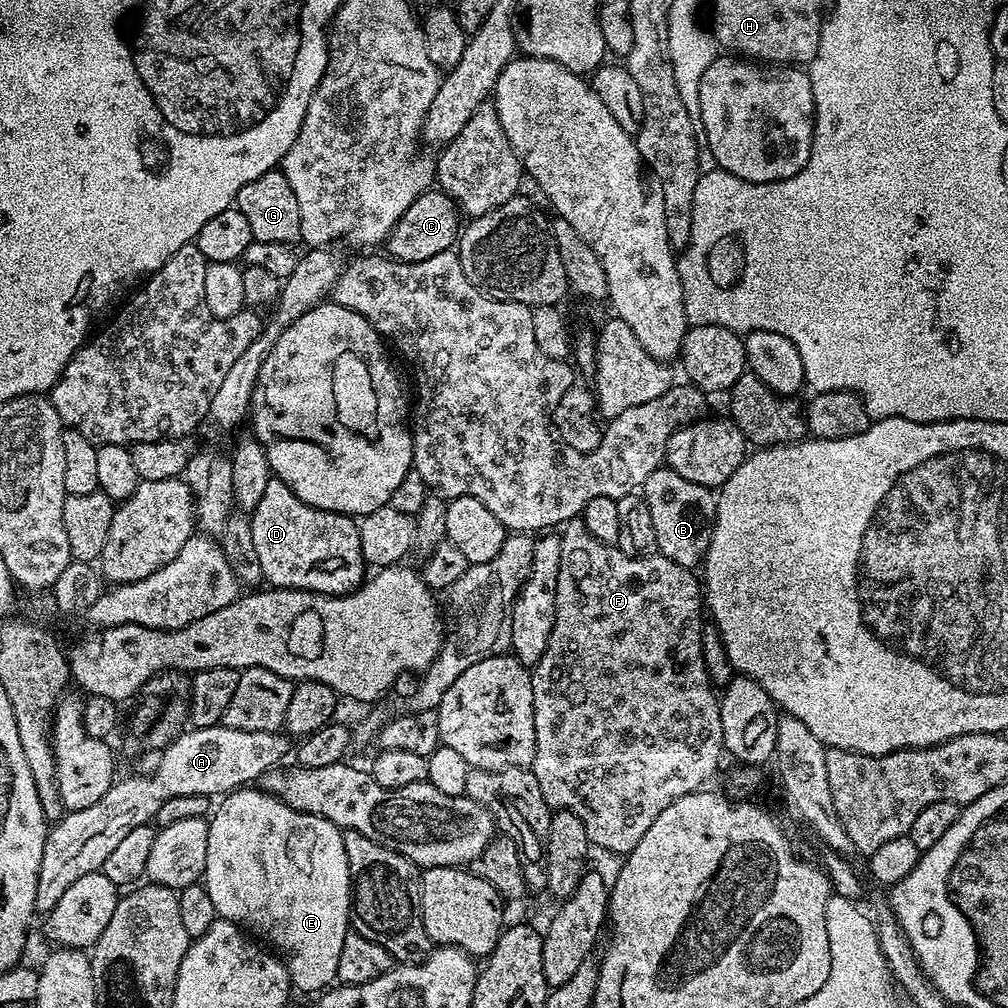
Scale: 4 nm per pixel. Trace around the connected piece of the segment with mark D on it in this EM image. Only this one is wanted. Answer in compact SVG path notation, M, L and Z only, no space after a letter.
M273 478L262 493L258 506L251 512L250 519L254 534L254 550L258 554L264 580L271 587L297 588L303 592L344 596L347 592L355 592L364 583L366 565L360 545L360 529L353 517L343 516L341 512L318 510L302 502L302 498L298 498L294 490L286 486L286 482Z

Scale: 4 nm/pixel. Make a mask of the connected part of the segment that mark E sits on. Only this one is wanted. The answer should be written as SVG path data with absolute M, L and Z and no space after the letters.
M245 786L236 789L235 792L229 792L219 801L219 804L220 809L217 812L215 809L208 820L206 866L202 877L204 889L210 894L210 898L214 902L217 917L221 920L229 920L231 924L240 925L253 937L259 938L265 945L275 949L288 969L288 979L295 991L297 988L300 992L316 994L327 989L336 980L338 953L342 950L342 938L346 938L346 934L350 931L350 917L352 914L352 879L350 878L350 866L346 862L344 832L338 826L334 826L334 822L330 822L321 816L294 810L282 803L276 796L272 796L268 792L262 792L256 786Z

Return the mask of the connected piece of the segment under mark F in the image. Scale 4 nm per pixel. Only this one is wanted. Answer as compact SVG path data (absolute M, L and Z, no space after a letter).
M577 518L569 520L563 525L562 531L559 533L560 545L562 546L562 562L558 570L558 598L556 599L556 617L554 618L554 630L550 634L550 646L546 646L546 654L542 654L542 658L531 669L532 673L532 689L534 690L534 742L536 743L536 756L532 759L530 765L534 778L538 778L538 786L542 790L542 798L546 798L548 807L553 810L562 812L572 812L586 826L586 834L588 835L589 845L605 848L608 852L620 852L619 854L627 854L634 850L634 846L638 846L638 842L642 842L642 834L646 834L646 830L650 830L650 825L654 822L654 818L658 818L658 814L662 814L662 810L666 810L666 806L670 806L670 802L674 802L678 798L682 798L691 792L699 792L705 787L704 784L720 766L720 759L725 759L724 751L724 735L722 734L722 714L720 713L720 701L718 699L717 689L712 683L712 679L708 677L706 670L706 662L702 654L702 634L706 627L706 612L702 607L702 584L698 579L697 573L691 568L683 568L678 566L678 562L670 562L670 558L662 555L655 556L627 556L625 552L621 552L619 547L611 544L603 544L598 542L598 538L594 538L586 530L583 519Z

